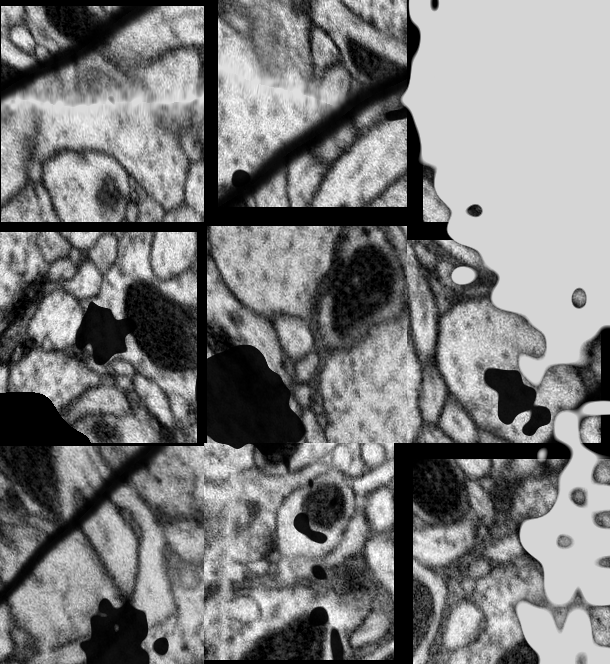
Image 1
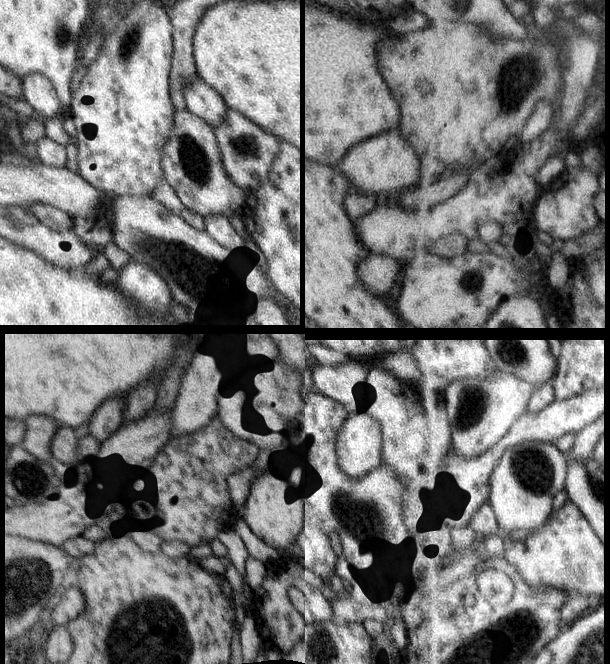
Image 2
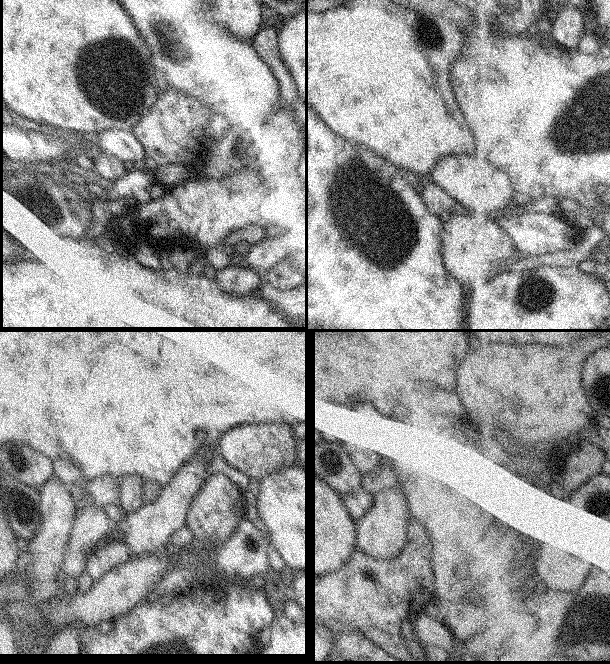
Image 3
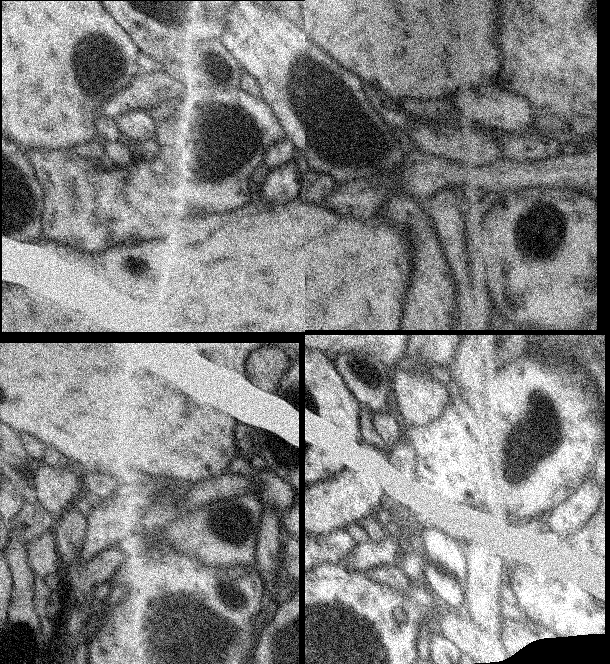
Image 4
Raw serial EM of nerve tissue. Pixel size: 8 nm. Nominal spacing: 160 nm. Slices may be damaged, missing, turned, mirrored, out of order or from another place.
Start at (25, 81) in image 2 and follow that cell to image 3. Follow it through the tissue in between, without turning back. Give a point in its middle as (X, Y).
(122, 143)

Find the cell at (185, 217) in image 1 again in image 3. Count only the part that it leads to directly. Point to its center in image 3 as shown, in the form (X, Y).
(382, 534)

